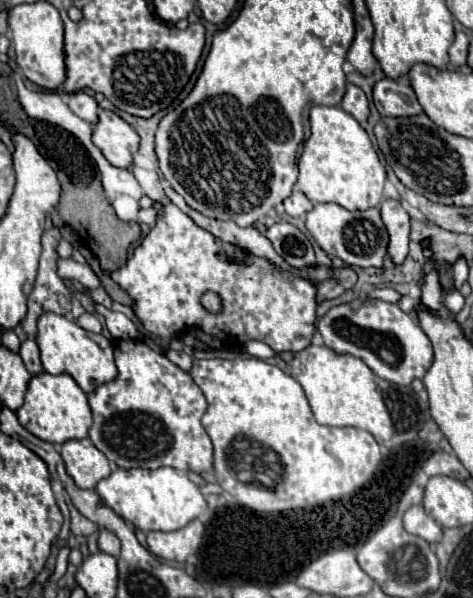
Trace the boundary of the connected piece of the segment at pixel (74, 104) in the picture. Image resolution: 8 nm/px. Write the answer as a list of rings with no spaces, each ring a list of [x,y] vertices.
[[[78,91],[78,93],[70,93],[68,95],[68,107],[82,119],[86,119],[88,123],[96,123],[98,119],[98,103],[92,95]]]

